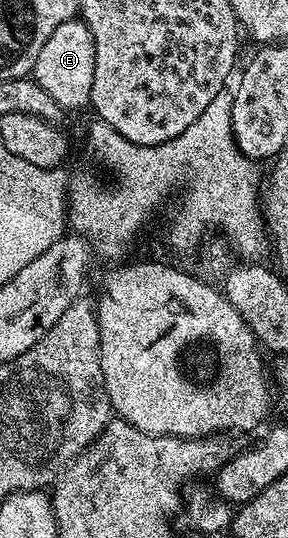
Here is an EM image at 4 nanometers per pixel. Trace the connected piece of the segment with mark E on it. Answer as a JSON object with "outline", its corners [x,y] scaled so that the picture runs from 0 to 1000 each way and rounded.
{"outline":[[[250,35],[212,43],[184,65],[142,87],[142,102],[128,102],[115,147],[222,206],[247,203],[302,203],[316,191],[323,162],[323,65],[285,35]]]}

